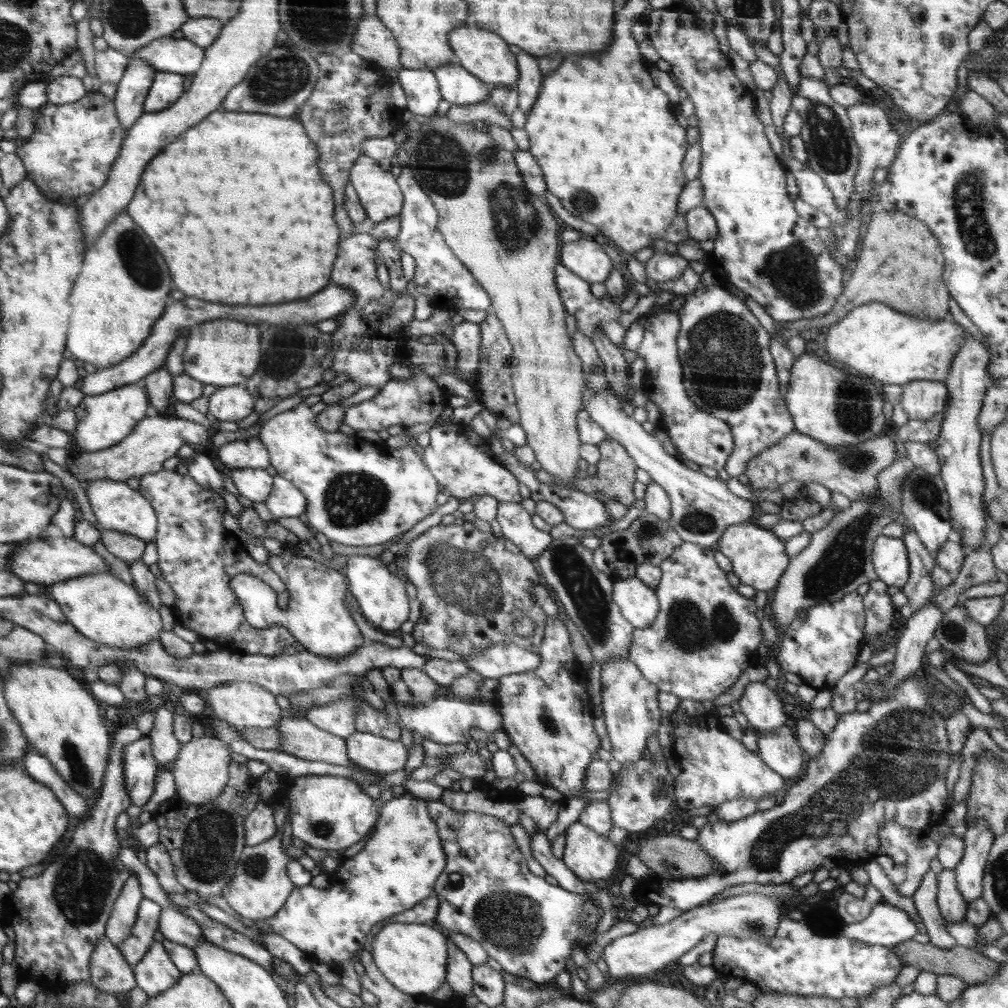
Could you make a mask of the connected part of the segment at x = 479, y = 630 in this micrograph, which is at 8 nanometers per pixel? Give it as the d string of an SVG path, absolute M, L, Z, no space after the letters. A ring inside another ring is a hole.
M467 521L462 526L438 524L414 538L407 545L404 556L396 558L396 567L403 578L416 587L416 598L420 601L421 617L415 623L412 633L416 645L449 649L462 655L477 654L508 640L534 654L542 654L541 645L547 616L532 594L534 588L540 584L537 566L521 553L508 552L504 543L496 537L494 534L478 530L474 523ZM521 616L530 617L536 624L532 637L520 637L514 633L514 622Z

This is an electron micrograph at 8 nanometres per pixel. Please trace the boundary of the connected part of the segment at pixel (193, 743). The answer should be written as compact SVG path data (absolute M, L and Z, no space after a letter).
M208 732L199 738L192 737L181 745L180 754L171 765L176 783L176 801L192 806L212 802L227 785L230 751L220 739L208 738Z

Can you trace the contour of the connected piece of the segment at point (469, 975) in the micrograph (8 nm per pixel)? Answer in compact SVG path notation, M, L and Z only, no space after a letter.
M449 940L449 971L446 984L453 990L455 998L464 999L473 992L473 964L453 940Z

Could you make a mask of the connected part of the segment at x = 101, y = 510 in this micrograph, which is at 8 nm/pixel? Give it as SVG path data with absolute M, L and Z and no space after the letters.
M92 480L86 482L86 496L94 516L103 531L118 531L142 538L146 543L157 536L157 512L147 498L129 488L122 480Z

